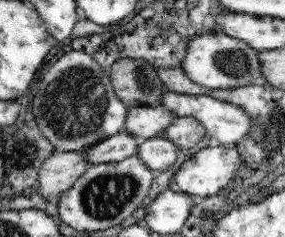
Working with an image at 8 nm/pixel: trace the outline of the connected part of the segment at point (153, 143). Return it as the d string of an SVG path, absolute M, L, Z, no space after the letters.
M159 135L154 138L140 140L137 157L141 158L150 170L155 173L167 171L173 163L180 159L182 151L175 142Z

